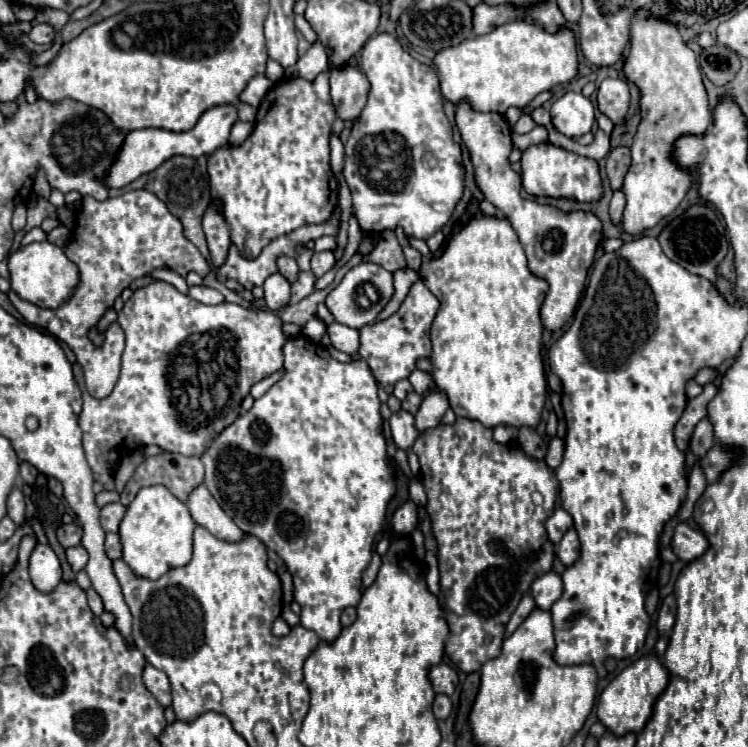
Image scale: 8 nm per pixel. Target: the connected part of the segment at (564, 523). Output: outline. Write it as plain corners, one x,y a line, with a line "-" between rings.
558,508
558,510
546,520
548,538
550,538
554,544
560,542
560,538
564,536
564,532
566,532
568,528
572,528
572,516
570,516
566,510
562,510
562,508

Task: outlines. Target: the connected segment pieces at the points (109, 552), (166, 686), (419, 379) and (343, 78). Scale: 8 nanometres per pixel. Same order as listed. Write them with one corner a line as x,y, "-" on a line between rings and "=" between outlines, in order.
106,534
106,556
110,560
118,560
122,556
122,544
118,534
=
146,664
146,668
144,668
144,684
162,706
170,706
172,704
170,682
168,682
168,676
162,670
=
414,370
408,376
408,380
410,380
410,384
412,384
416,394
424,394
430,388
430,384
432,384
432,376
428,372
422,372
422,370
=
340,66
330,74
330,94
338,118
356,120
366,104
370,84
360,68

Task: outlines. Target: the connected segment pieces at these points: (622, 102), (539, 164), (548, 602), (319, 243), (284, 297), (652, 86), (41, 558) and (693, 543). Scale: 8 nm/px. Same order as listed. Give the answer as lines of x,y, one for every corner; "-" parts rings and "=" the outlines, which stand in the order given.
620,78
602,80
602,84
596,90
596,102
598,102
598,110
604,116
608,116
614,124
620,124
626,118
630,106
628,84
=
542,142
530,146
522,154
522,188
532,196
550,196
550,198
576,198
580,202
598,200
602,196
602,182
598,172
598,162
564,148
=
548,572
544,576
540,576
532,588
532,598
536,602
536,608
540,610
550,610
550,606
560,598
560,592
562,592
562,580
558,574
554,572
=
320,236
316,242
314,242
314,252
324,252
324,250
330,250
330,252
336,252
336,236
=
272,274
264,282
264,300
266,306
274,312
280,312
290,302
290,282
282,274
=
638,10
636,12
636,22
632,24
632,36
630,36
630,54
626,58
624,72
628,80
632,80
642,94
640,106
642,106
642,122
638,126
638,132
634,136
632,144
632,164
628,168
628,174
624,178
624,196
626,196
626,208
622,216
622,228
626,234
642,234
648,228
654,228
662,218
670,216
676,206
682,202
686,192
692,186
692,176
684,170
680,170
670,154
672,154
672,144
676,138
682,134
704,134
712,122
710,106
708,106
708,96
702,84
702,72
696,62
696,54
684,44
680,26
668,24
660,18
656,18
650,10
=
36,544
30,556
30,578
38,592
50,594
62,580
62,568
54,550
46,544
=
680,522
674,528
672,536
672,550
682,562
692,562
700,558
708,548
708,540
704,538
702,532
690,528
686,522

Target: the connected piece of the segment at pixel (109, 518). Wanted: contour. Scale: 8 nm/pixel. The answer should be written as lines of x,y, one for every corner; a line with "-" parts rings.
120,502
104,506
100,510
100,522
102,522
104,532
118,532
118,524
124,518
124,512
126,512
126,508

